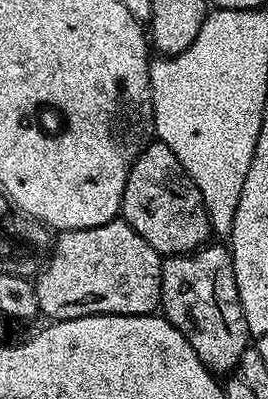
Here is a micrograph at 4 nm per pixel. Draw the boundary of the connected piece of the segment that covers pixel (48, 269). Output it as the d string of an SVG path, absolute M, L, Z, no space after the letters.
M115 218L104 226L81 228L80 230L72 230L71 232L59 231L57 236L48 253L48 259L41 265L40 271L33 281L33 286L36 290L36 298L38 299L39 313L41 313L43 317L47 316L45 318L47 321L71 320L72 318L84 318L85 316L148 316L159 311L162 303L163 257L155 248L148 246L148 242L144 242L144 238L140 238L140 234L136 234L136 230L131 224L127 224L126 221L121 218Z

